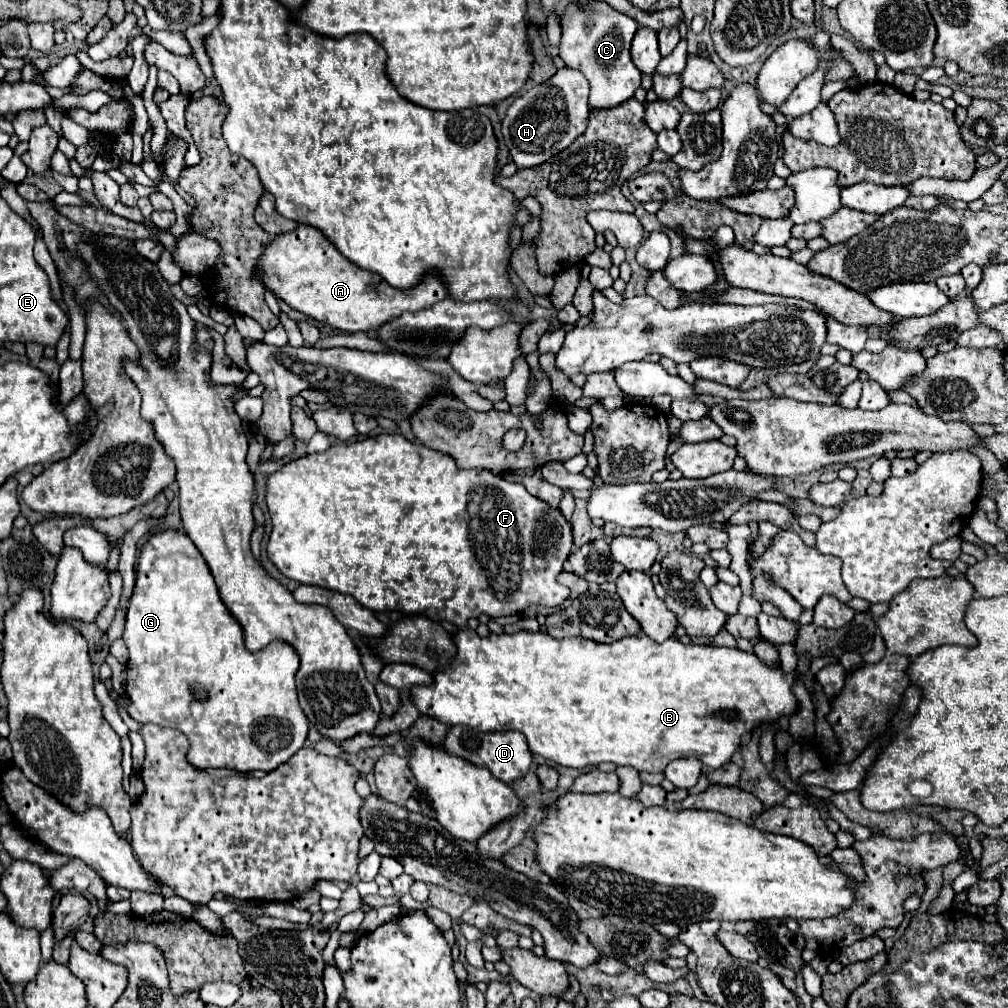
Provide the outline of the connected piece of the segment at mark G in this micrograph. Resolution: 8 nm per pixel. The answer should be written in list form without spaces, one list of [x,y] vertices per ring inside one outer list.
[[[164,530],[142,546],[136,586],[126,612],[124,642],[130,650],[124,686],[130,698],[130,718],[140,724],[152,722],[180,730],[190,742],[186,760],[194,768],[272,772],[304,746],[308,720],[298,704],[294,684],[300,666],[298,654],[284,642],[272,642],[256,654],[244,648],[240,624],[220,600],[208,564],[186,534]]]

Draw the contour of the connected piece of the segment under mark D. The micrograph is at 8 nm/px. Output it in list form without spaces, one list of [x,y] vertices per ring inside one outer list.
[[[452,726],[448,730],[448,736],[442,744],[442,748],[458,758],[464,758],[466,762],[474,764],[474,766],[484,766],[488,768],[494,778],[512,784],[514,780],[522,778],[524,774],[530,772],[532,766],[532,754],[528,750],[526,738],[522,736],[522,732],[488,732],[488,734],[480,734],[474,732],[468,726]]]

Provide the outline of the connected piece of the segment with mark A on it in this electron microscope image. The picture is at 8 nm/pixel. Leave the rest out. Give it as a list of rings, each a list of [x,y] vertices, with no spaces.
[[[300,224],[294,232],[276,236],[264,248],[254,272],[260,276],[264,288],[284,300],[290,308],[350,334],[378,330],[380,324],[402,312],[418,312],[448,298],[448,290],[438,276],[426,276],[410,290],[392,288],[378,274],[354,266],[320,230],[306,224]]]

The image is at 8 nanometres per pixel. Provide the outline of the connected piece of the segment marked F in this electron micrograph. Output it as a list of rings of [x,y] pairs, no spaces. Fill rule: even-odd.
[[[380,434],[376,438],[366,438],[354,444],[338,442],[338,444],[332,444],[324,452],[306,454],[302,458],[296,458],[284,464],[280,470],[270,474],[268,478],[266,504],[268,504],[268,512],[274,526],[268,540],[268,556],[274,562],[274,566],[284,576],[300,584],[314,584],[320,588],[350,594],[372,612],[380,612],[380,610],[420,612],[420,614],[430,616],[430,620],[446,620],[454,624],[456,628],[466,628],[466,622],[470,618],[478,618],[480,614],[488,614],[490,618],[512,616],[512,614],[524,612],[524,608],[530,604],[560,606],[570,596],[570,590],[558,584],[556,580],[556,576],[562,572],[564,560],[572,552],[572,528],[564,520],[560,510],[552,510],[546,502],[532,496],[518,482],[508,482],[486,470],[460,470],[454,464],[452,456],[446,456],[444,452],[434,452],[426,446],[412,444],[402,434]]]

